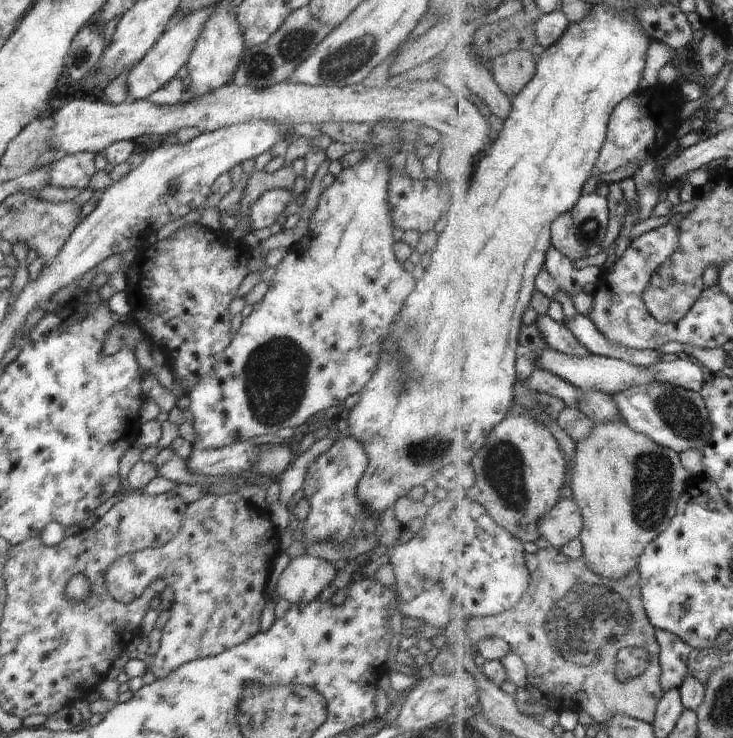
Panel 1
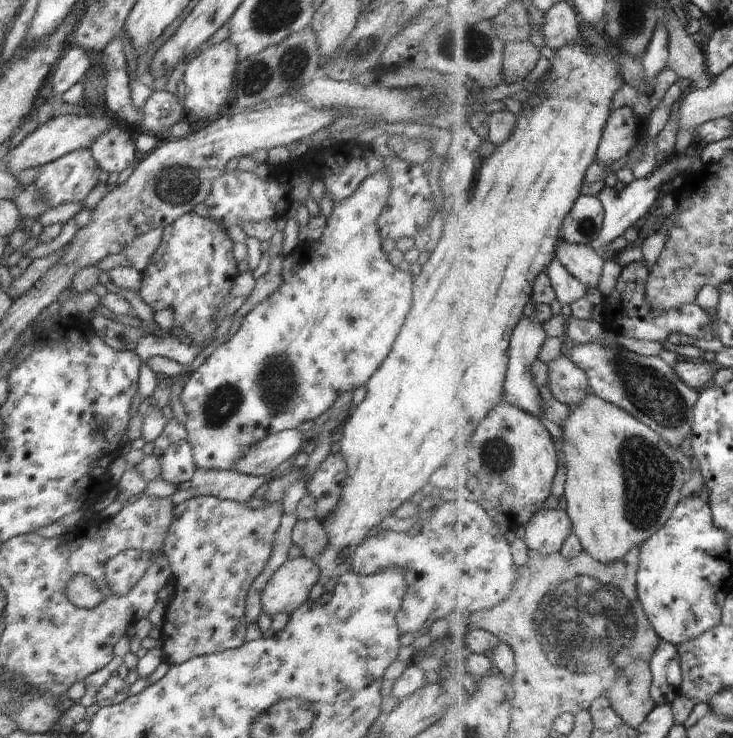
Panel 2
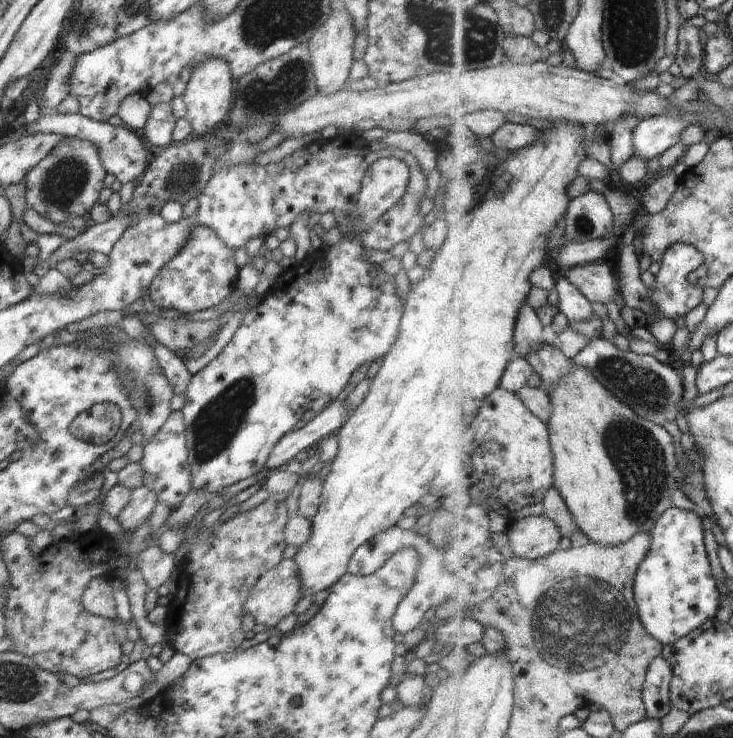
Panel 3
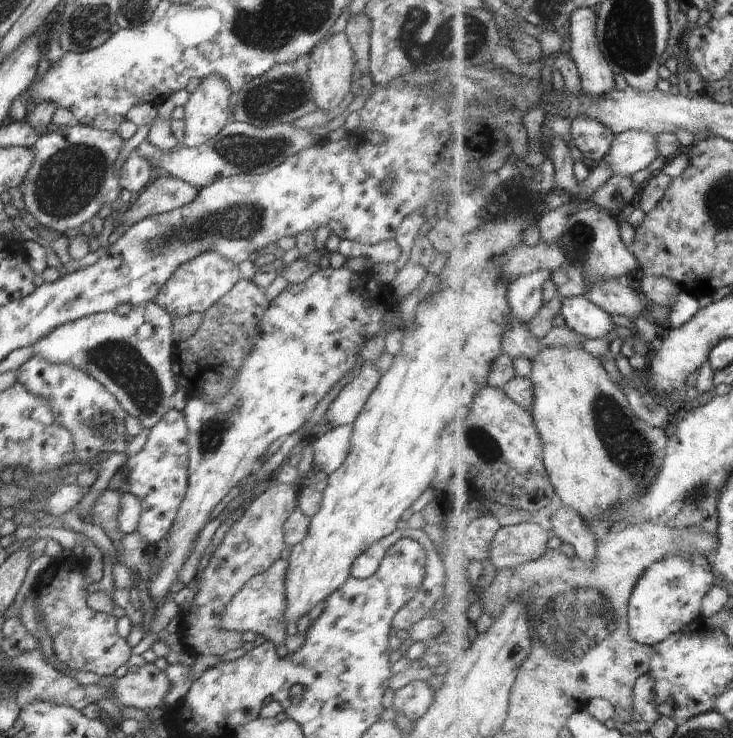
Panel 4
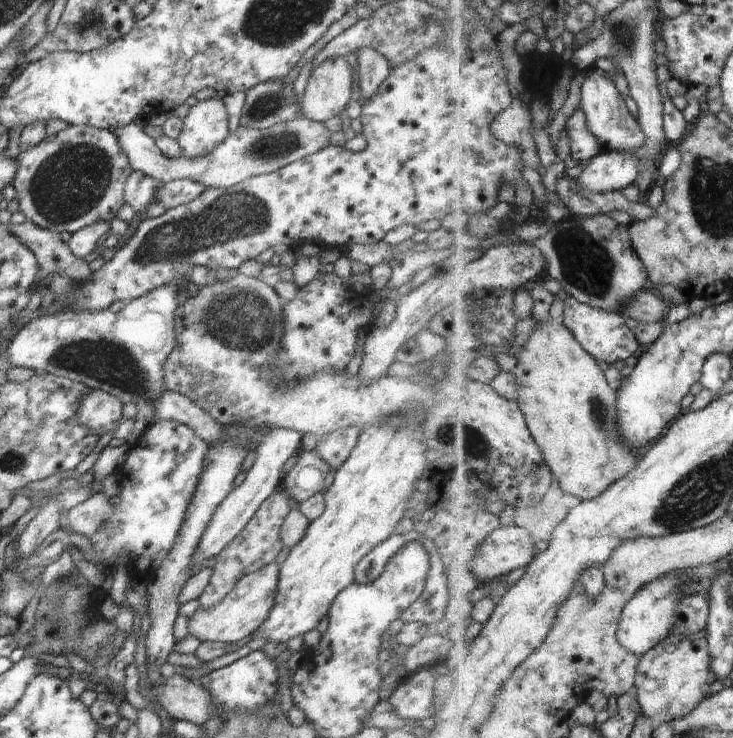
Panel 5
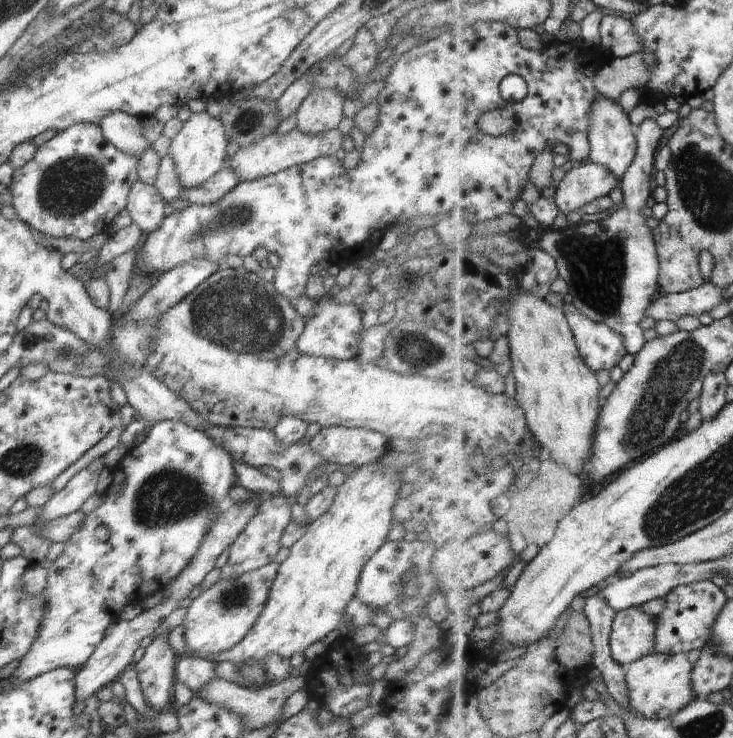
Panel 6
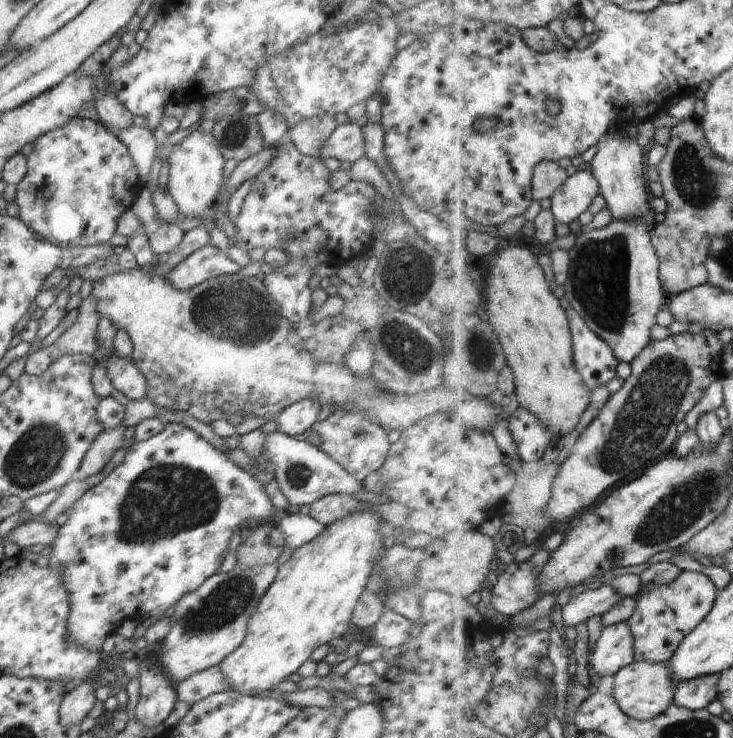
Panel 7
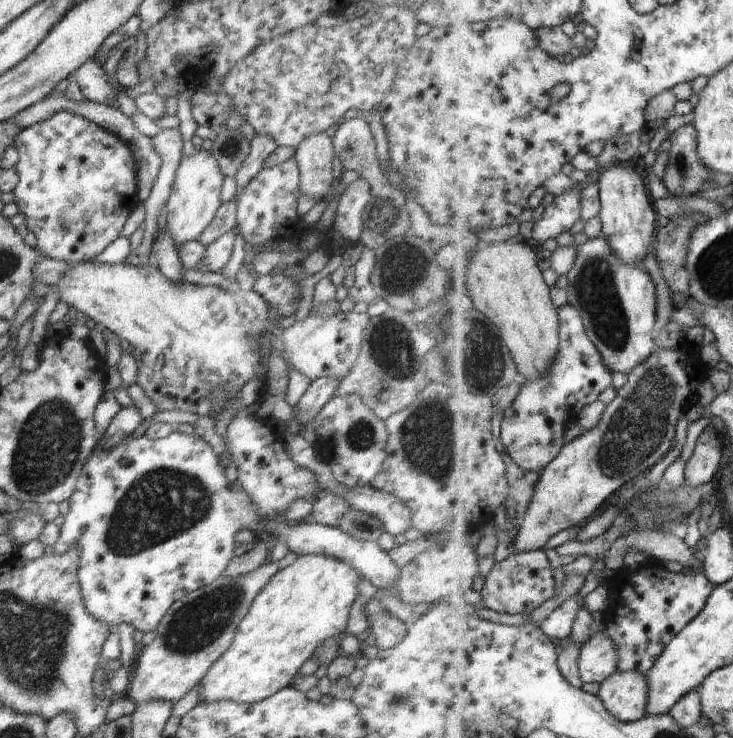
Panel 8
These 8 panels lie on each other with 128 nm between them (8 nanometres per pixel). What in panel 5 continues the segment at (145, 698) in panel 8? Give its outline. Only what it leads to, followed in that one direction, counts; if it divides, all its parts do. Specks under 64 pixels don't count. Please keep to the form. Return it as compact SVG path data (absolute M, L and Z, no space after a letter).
M274 562L264 568L260 568L256 572L245 574L236 582L236 586L230 590L230 594L224 597L216 606L208 608L208 610L196 611L189 618L188 632L194 638L198 638L200 642L236 642L256 632L262 623L268 618L272 606L274 606L274 598L276 598L276 590L278 590L280 564Z

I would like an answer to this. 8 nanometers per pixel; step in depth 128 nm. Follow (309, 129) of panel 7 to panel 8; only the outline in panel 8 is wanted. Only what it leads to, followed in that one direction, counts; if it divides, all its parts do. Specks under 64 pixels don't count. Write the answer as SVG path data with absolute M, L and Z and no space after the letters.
M326 132L314 134L294 147L294 158L300 168L300 188L316 202L330 190L334 155L332 138Z

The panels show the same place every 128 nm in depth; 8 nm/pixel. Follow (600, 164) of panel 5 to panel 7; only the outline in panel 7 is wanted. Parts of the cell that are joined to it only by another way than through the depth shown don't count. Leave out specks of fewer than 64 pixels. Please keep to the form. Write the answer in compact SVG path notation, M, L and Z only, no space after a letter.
M580 170L568 178L568 182L552 199L552 212L560 224L572 224L584 212L592 208L602 188L593 170Z

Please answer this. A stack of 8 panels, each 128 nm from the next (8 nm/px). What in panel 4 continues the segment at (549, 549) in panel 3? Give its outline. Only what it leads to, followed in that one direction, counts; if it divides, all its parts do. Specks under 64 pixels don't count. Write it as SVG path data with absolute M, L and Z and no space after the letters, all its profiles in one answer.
M537 523L503 527L494 540L491 560L500 571L541 560L549 551L546 548L549 538L548 532Z

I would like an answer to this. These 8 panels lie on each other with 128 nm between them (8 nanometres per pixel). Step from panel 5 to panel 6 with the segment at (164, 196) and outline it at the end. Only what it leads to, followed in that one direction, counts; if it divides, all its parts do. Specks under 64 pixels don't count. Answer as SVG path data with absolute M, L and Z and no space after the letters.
M225 165L218 174L214 174L209 178L208 182L204 182L202 186L194 188L194 190L184 190L180 188L180 199L187 200L191 204L208 204L208 202L216 202L221 200L222 196L234 188L240 178L234 174L234 170L230 170L228 165Z

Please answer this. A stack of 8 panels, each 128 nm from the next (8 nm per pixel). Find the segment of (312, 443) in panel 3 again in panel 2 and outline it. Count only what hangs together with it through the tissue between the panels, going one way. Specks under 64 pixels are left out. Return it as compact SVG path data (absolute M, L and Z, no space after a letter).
M287 429L268 436L252 446L242 457L237 459L233 471L246 475L266 477L274 470L298 455L307 442L300 429Z

